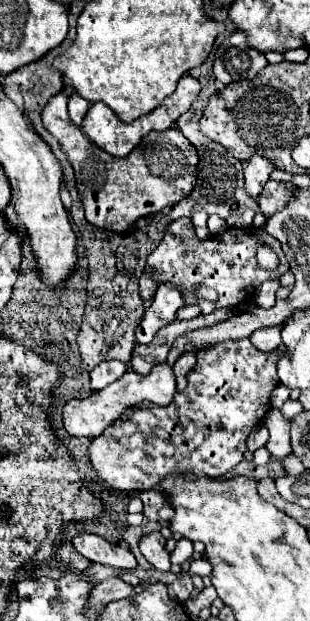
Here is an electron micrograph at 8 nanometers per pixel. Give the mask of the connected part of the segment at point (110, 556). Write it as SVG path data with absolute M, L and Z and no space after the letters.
M86 532L78 534L74 538L74 548L90 562L106 564L106 566L120 568L120 570L136 568L136 558L130 550L122 548L120 544L110 544L104 538L94 536L94 534L86 534Z

